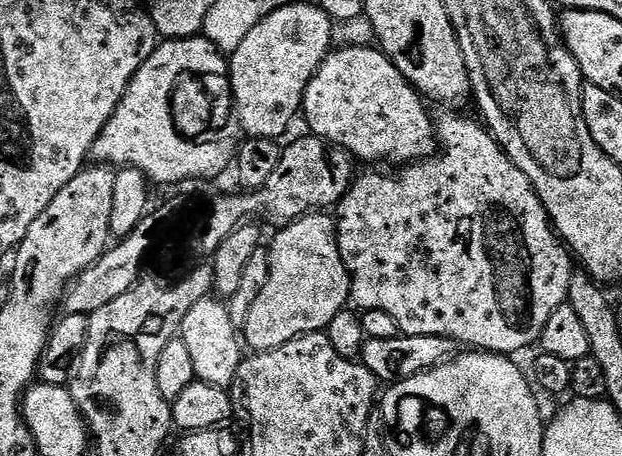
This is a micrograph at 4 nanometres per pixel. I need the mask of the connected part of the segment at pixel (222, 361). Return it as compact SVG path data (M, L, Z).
M215 296L197 300L197 304L193 304L189 312L185 312L185 320L179 326L178 337L183 339L191 355L193 372L198 381L224 388L231 387L239 371L239 365L243 363L245 350L241 345L240 331L233 324L226 301Z

